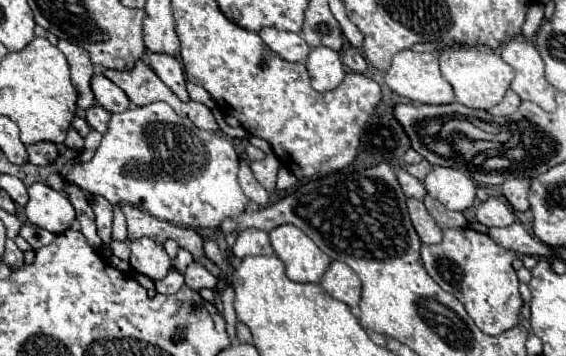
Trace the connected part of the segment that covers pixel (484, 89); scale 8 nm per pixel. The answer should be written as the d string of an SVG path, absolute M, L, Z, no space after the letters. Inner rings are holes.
M444 48L440 54L442 76L452 84L456 100L468 108L490 110L504 100L506 90L514 78L514 70L498 52L482 52L476 48Z

